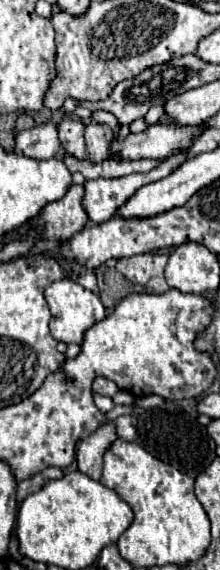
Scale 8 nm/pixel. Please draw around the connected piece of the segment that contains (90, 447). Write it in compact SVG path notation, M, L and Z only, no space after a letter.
M104 424L96 432L92 432L88 438L78 442L76 448L76 464L78 470L88 474L94 480L100 480L102 476L102 456L106 448L116 440L116 428L114 424Z

